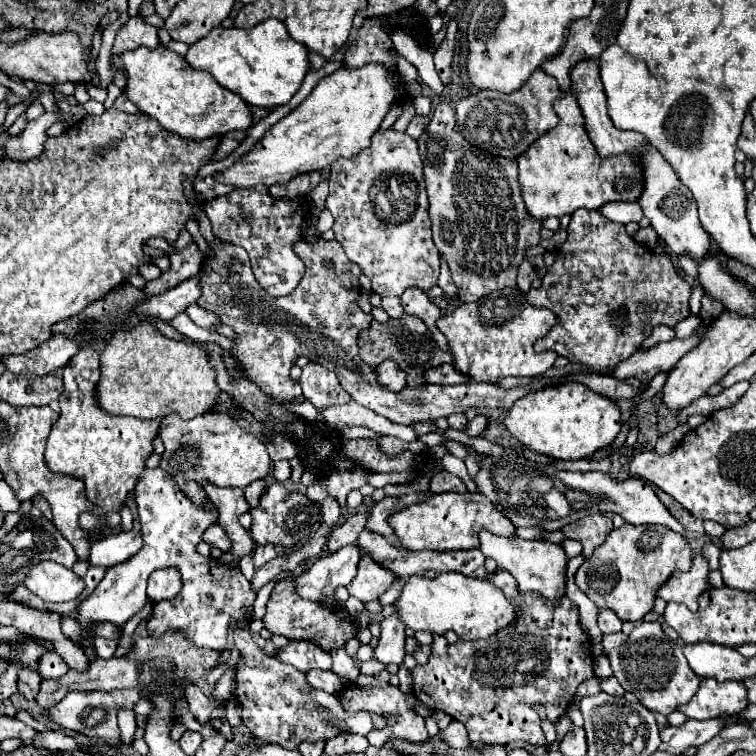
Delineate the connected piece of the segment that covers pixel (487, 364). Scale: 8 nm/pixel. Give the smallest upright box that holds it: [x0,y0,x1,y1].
[436,287,556,383]

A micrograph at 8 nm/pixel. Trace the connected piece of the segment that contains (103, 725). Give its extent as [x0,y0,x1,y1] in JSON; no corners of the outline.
[46,689,140,747]

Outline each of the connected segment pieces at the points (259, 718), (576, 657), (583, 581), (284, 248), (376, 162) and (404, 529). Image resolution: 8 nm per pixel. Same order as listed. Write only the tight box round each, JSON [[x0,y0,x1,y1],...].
[[232,627,392,749],[412,569,594,745],[576,525,692,621],[204,189,304,295],[326,127,440,295],[388,493,514,551]]

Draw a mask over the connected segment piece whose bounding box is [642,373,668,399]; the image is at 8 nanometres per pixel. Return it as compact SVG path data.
M658 373L658 375L650 381L650 385L646 387L646 391L642 393L642 399L652 399L652 397L654 397L662 387L664 387L666 377L668 377L668 373L664 373L664 375L662 375L662 373Z

